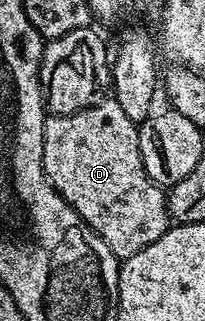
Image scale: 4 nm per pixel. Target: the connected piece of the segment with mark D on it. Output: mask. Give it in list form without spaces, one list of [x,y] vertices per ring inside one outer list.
[[[115,98],[97,99],[88,108],[78,110],[65,116],[44,117],[42,130],[42,154],[44,155],[44,172],[56,188],[56,193],[66,201],[91,228],[110,246],[116,259],[129,260],[138,250],[158,242],[162,234],[170,227],[168,215],[168,197],[161,185],[155,184],[146,174],[140,149],[140,130],[138,125],[118,106]]]

